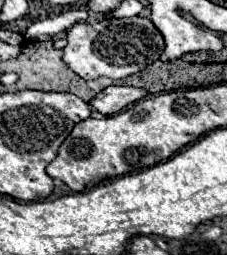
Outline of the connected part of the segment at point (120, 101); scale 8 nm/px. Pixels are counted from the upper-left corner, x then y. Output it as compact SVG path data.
M108 86L102 92L98 92L92 100L90 106L94 110L98 110L104 116L116 114L122 108L126 108L128 104L144 98L146 92L142 88L134 88L134 86Z

